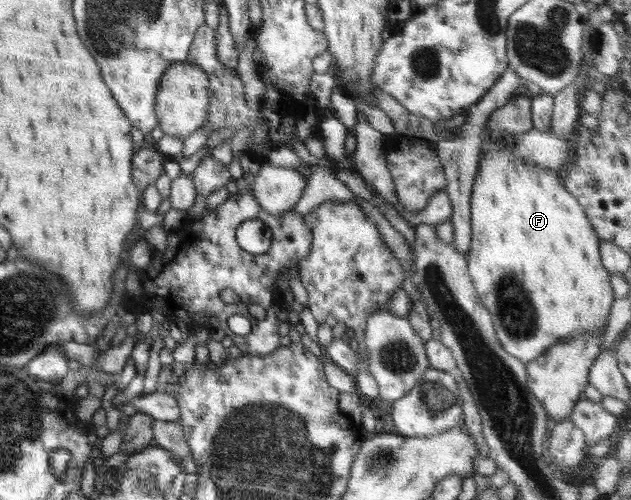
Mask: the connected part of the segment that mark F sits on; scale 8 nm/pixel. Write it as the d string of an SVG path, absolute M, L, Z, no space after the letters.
M504 147L495 152L481 153L474 179L472 195L470 195L472 241L467 257L467 273L480 301L490 312L496 339L498 339L500 345L514 358L526 364L555 346L556 343L564 343L564 339L572 339L572 337L578 337L578 335L604 336L608 316L610 315L609 311L612 302L615 300L613 287L610 283L611 273L602 265L600 259L599 243L601 240L596 235L584 208L564 188L561 173L551 169L539 168L521 157L515 156L512 147Z

